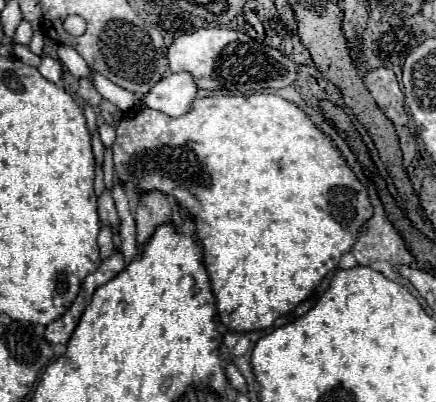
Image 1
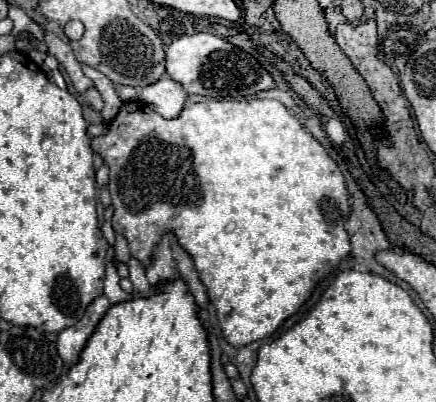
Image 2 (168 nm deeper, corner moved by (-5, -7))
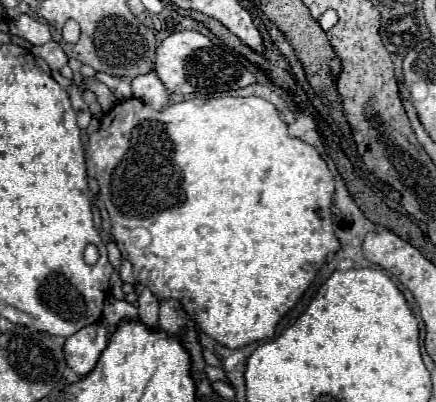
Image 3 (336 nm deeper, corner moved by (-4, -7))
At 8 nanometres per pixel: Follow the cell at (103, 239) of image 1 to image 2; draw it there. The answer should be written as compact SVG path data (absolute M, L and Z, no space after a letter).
M109 248L109 252L107 252L107 276L105 276L105 296L109 298L109 302L111 302L111 304L119 304L119 302L131 300L133 296L121 290L121 286L119 286L119 274L117 274L115 266L111 264L111 260L113 260L113 248Z

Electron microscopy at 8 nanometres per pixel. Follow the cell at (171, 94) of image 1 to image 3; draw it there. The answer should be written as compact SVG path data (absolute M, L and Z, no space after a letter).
M156 72L136 76L132 80L132 90L134 90L134 98L144 100L148 106L152 106L156 110L166 108L170 102L170 94L164 88L164 84L160 84L160 78L156 76Z

